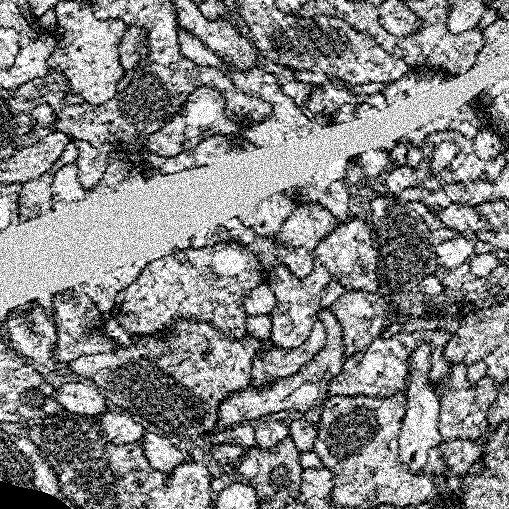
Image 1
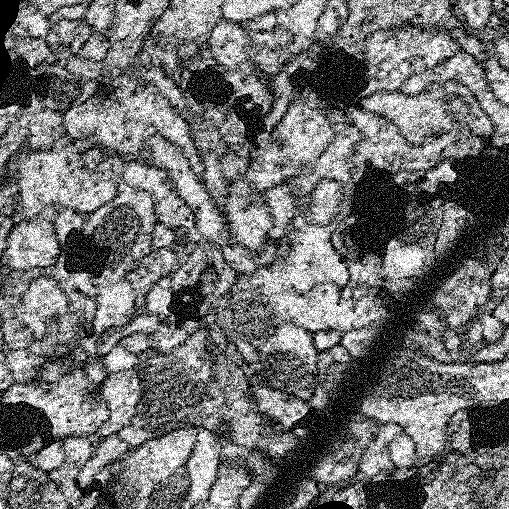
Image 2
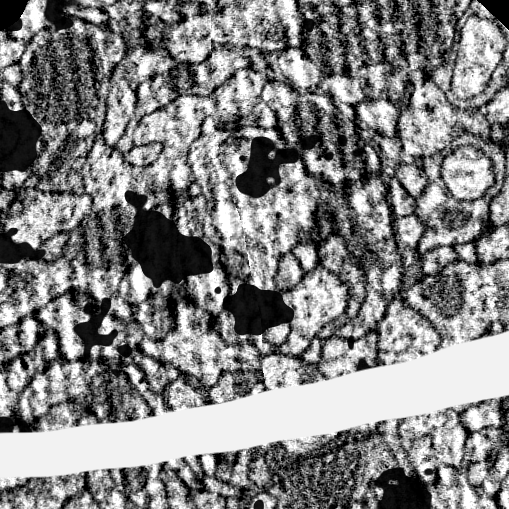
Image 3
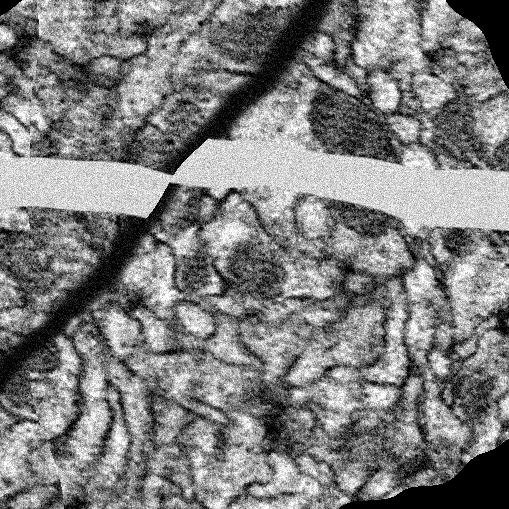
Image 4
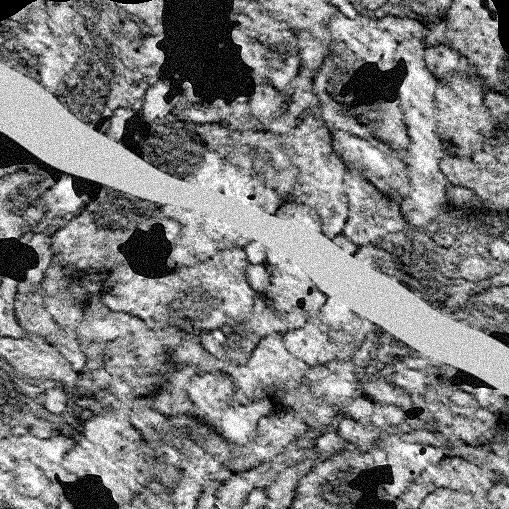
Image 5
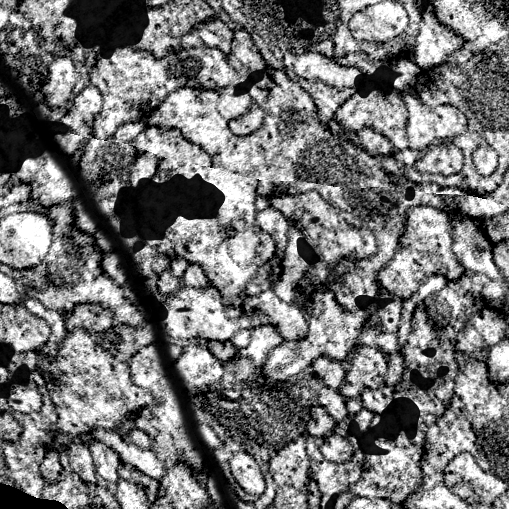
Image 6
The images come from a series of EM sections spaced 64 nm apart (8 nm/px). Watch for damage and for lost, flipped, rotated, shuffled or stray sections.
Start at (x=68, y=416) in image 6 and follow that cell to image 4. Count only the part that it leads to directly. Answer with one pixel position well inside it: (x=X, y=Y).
(x=262, y=25)

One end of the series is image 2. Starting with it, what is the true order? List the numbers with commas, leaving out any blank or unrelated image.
2, 4, 5, 1, 3, 6

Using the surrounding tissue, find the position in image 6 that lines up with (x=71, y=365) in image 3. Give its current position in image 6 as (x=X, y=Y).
(x=459, y=280)

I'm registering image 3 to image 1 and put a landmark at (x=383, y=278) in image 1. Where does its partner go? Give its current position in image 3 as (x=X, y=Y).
(x=339, y=449)

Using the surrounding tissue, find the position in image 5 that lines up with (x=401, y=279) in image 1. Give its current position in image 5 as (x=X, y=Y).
(x=417, y=247)

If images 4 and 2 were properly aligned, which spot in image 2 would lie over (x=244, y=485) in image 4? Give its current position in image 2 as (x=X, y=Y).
(x=260, y=32)

